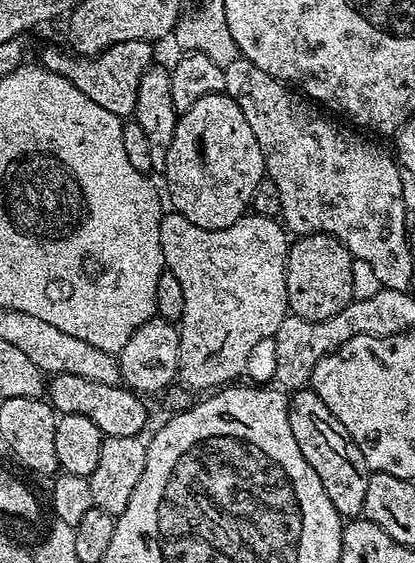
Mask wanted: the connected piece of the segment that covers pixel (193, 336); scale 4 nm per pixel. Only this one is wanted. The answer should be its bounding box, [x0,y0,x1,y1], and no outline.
[161,212,289,392]

